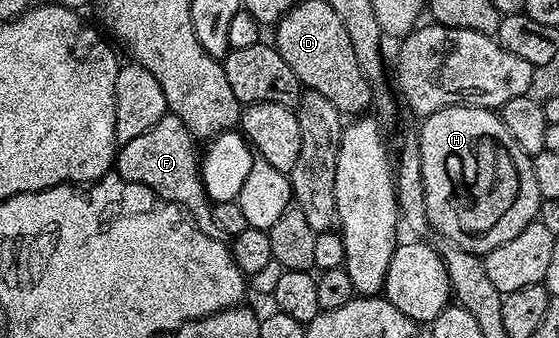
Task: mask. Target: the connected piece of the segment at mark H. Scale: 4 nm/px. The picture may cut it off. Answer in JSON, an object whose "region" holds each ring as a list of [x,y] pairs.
{"region":[[[444,107],[435,113],[424,116],[420,123],[417,140],[419,141],[419,157],[423,163],[423,189],[427,197],[427,217],[430,228],[434,232],[437,230],[445,238],[446,244],[483,257],[491,249],[503,245],[503,241],[511,241],[511,237],[523,233],[523,229],[527,229],[527,225],[538,218],[542,198],[539,193],[539,185],[535,185],[532,158],[523,149],[519,149],[515,137],[511,137],[511,133],[507,133],[507,125],[503,125],[500,114],[496,110],[488,107]]]}

